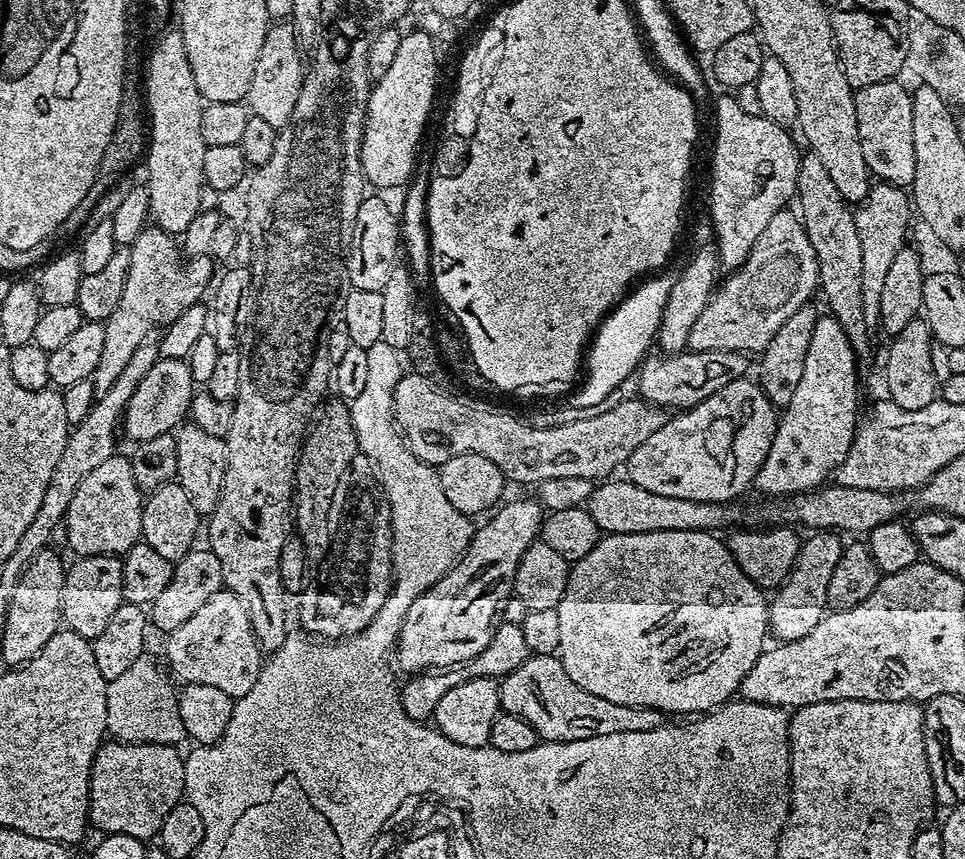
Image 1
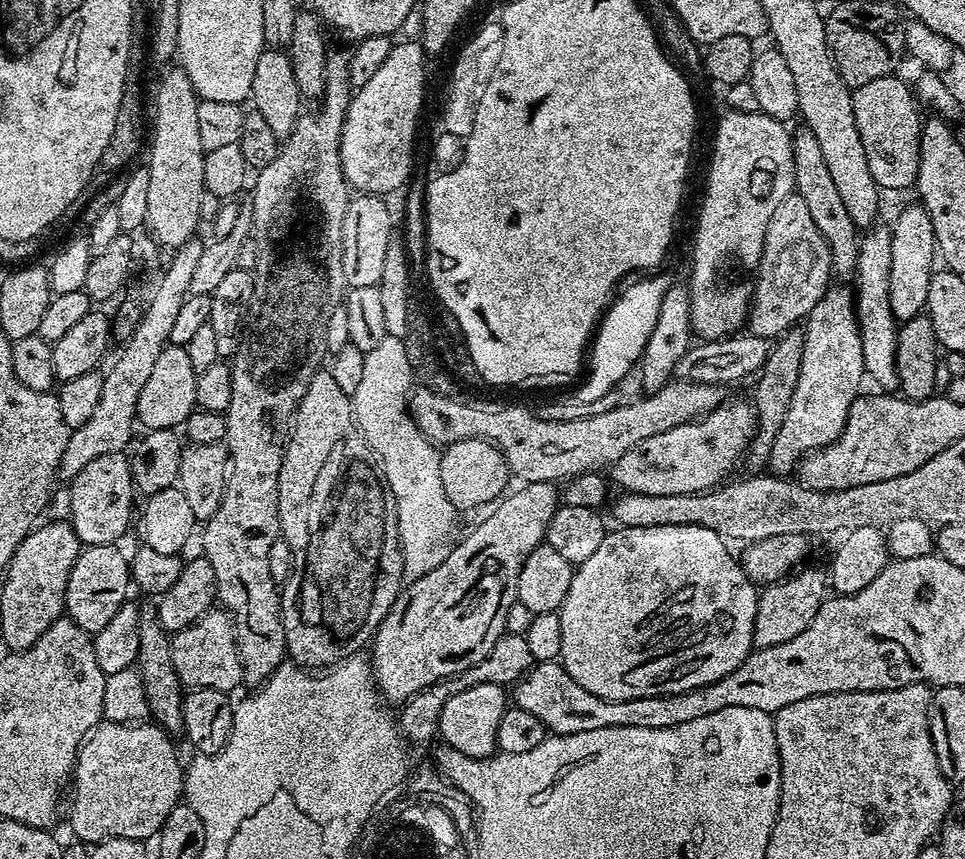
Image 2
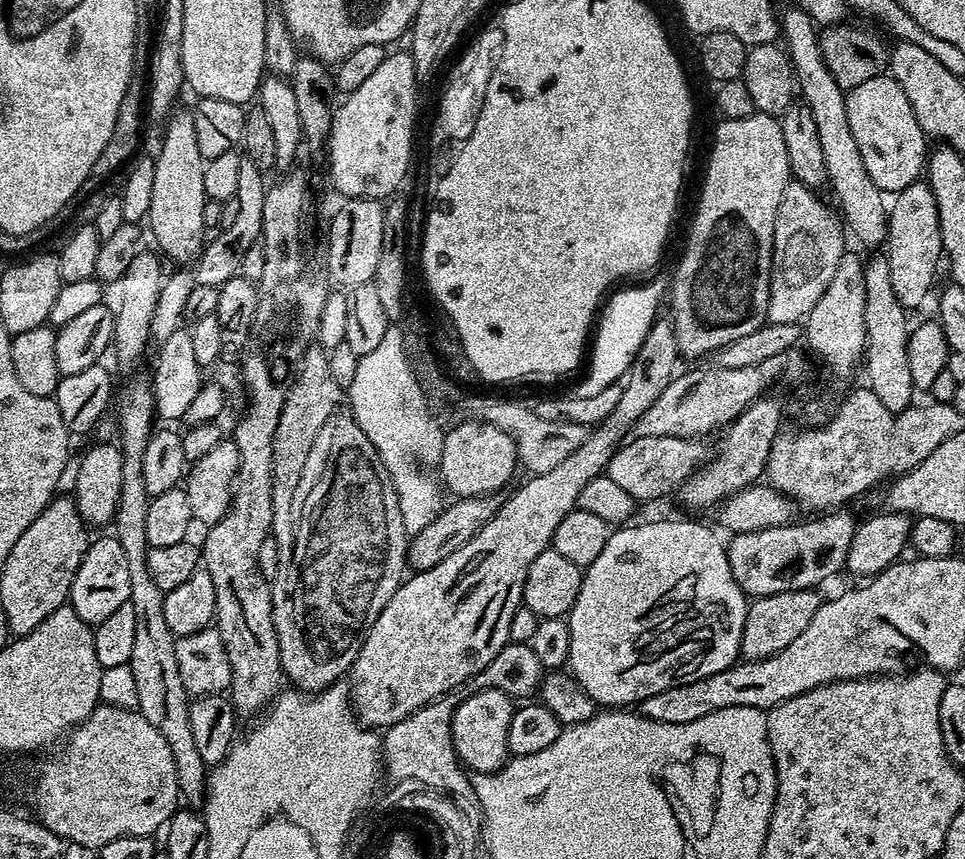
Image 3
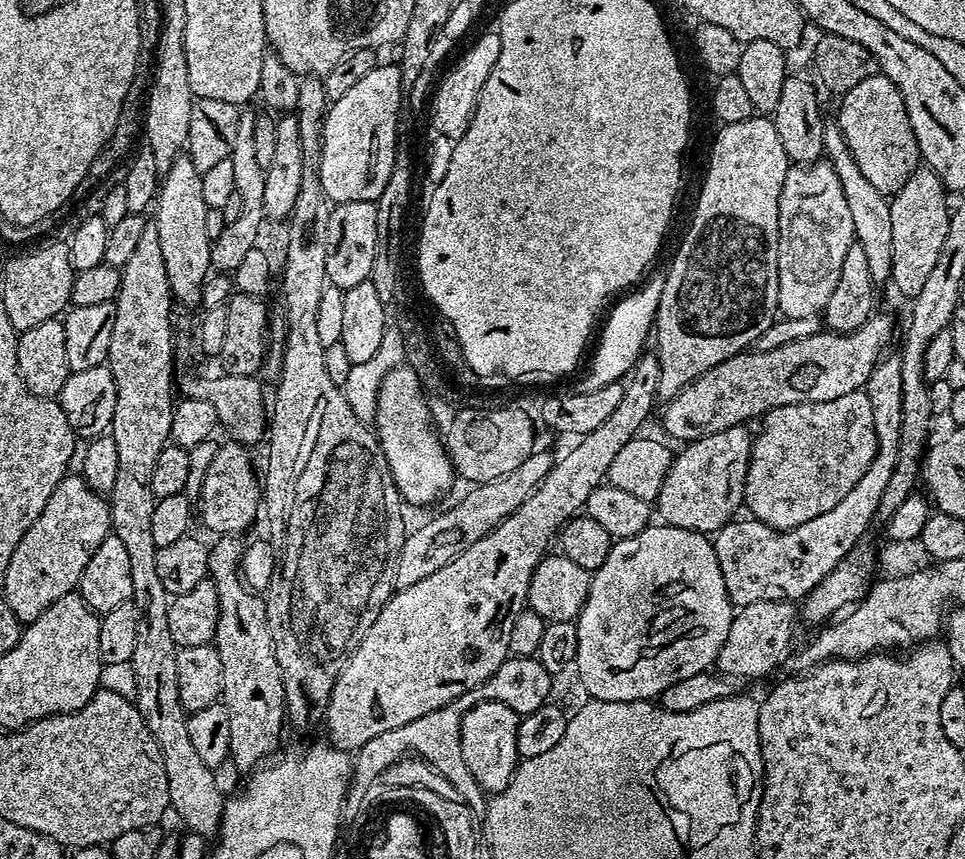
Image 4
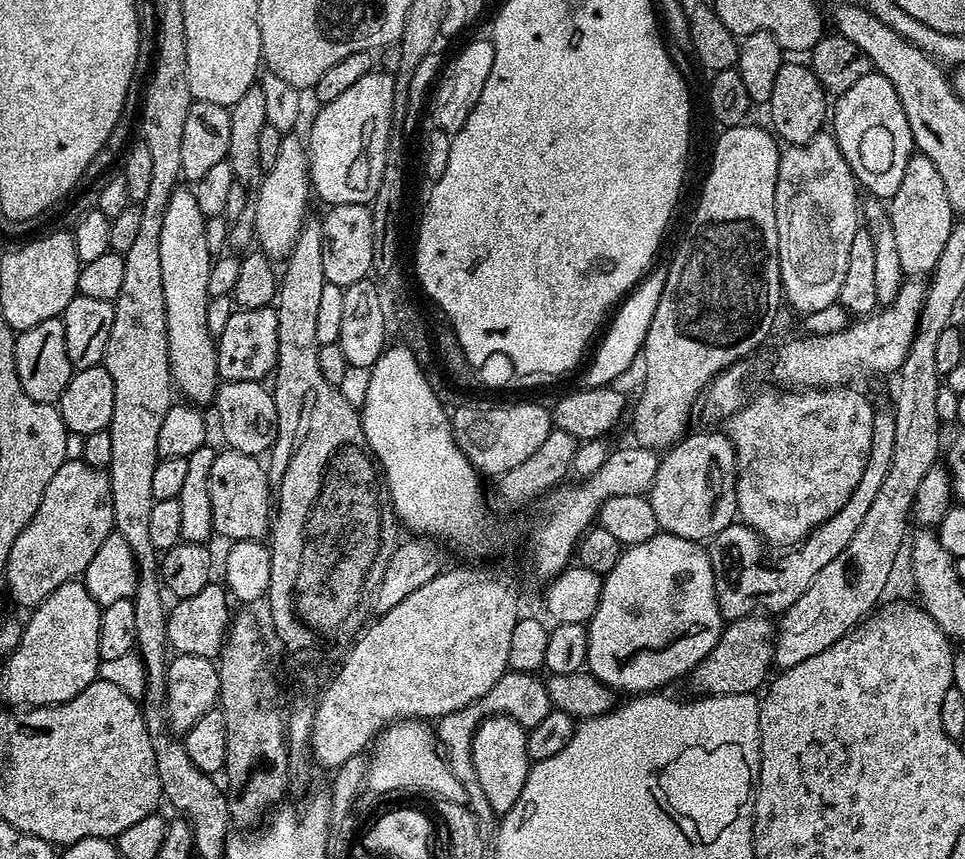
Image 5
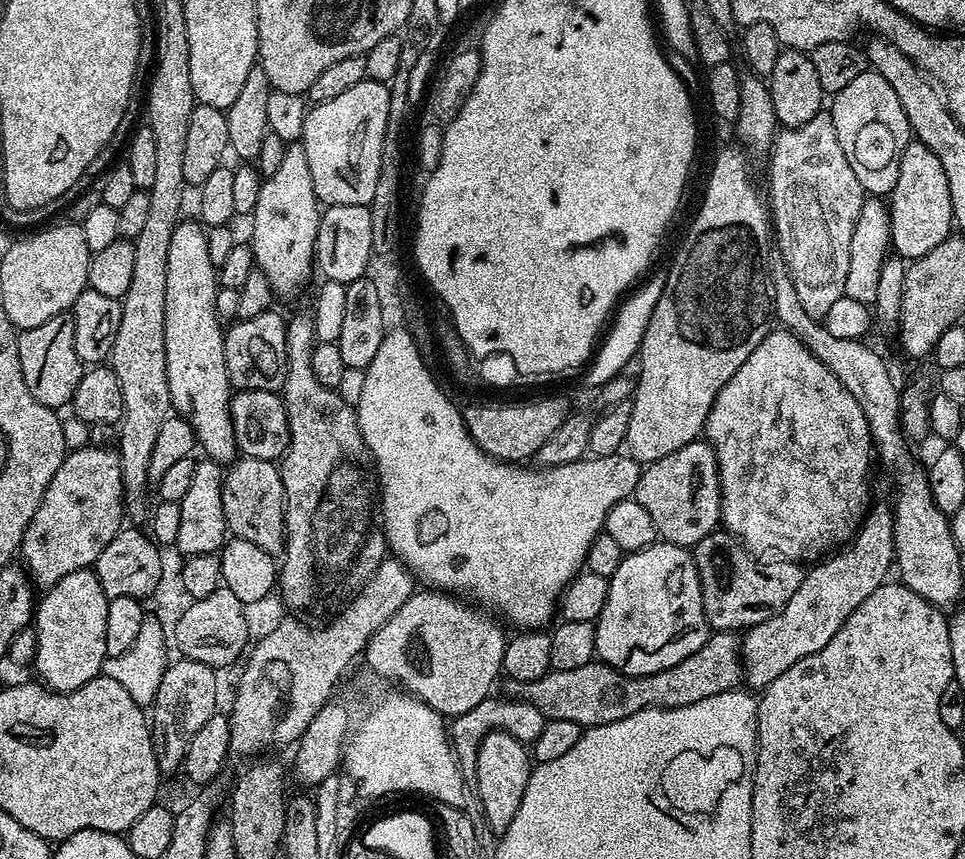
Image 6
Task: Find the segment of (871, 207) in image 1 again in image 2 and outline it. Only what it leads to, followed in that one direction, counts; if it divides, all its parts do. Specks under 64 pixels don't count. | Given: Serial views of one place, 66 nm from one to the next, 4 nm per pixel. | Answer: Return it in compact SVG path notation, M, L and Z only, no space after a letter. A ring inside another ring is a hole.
M873 227L859 237L860 249L856 259L854 273L854 303L856 305L856 321L860 327L862 338L862 362L869 381L877 384L877 389L892 390L898 385L896 369L896 347L898 346L898 322L894 318L894 310L890 310L890 258L892 257L892 234L887 227Z

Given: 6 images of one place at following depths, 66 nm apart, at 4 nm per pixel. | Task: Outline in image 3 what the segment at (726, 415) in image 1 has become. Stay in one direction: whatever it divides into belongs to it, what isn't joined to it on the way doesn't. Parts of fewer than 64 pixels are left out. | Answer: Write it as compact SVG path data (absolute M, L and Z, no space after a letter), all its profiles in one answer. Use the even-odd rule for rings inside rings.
M636 436L620 445L613 452L606 469L606 475L614 478L626 494L630 494L637 502L644 500L656 500L659 496L664 496L668 491L679 489L680 485L704 463L706 453L699 439L683 440L682 438L670 438L669 436Z

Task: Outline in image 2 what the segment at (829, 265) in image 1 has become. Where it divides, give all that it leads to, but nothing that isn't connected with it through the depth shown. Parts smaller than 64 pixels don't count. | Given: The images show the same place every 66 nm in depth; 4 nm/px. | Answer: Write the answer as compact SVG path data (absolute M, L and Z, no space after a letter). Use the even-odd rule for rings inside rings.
M803 126L797 127L792 135L792 153L794 154L794 180L795 193L800 196L809 207L810 216L814 224L826 238L828 249L832 255L832 271L837 277L851 277L856 270L856 259L860 249L858 229L850 214L843 205L839 191L831 179L830 170L827 169L826 158L823 157L819 147L818 138L814 137L812 131Z

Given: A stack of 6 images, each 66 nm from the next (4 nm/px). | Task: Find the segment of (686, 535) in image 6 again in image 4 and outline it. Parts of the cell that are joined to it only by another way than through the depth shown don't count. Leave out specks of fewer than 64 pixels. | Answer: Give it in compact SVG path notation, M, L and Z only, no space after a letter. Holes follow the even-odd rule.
M741 426L687 441L681 447L684 449L673 455L670 470L666 470L666 478L654 493L654 508L663 523L682 530L715 534L739 513L736 511L741 511L744 503L744 479L748 473L754 439L753 433L748 433L748 430L747 427Z

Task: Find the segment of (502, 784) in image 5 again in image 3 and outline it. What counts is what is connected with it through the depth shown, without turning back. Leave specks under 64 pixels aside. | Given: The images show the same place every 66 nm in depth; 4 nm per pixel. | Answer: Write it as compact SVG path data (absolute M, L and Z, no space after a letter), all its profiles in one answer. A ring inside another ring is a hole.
M487 688L462 702L454 710L452 719L452 741L454 750L460 757L460 763L465 769L477 772L497 772L510 759L508 750L508 731L510 718L514 711L513 697L502 690Z

